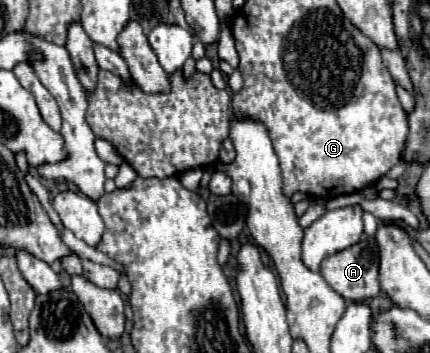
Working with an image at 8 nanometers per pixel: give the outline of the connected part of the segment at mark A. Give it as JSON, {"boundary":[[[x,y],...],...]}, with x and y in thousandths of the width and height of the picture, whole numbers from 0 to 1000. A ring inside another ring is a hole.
{"boundary":[[[870,671],[842,677],[828,694],[767,722],[749,739],[744,756],[749,785],[758,790],[758,802],[800,847],[814,853],[847,853],[847,847],[865,847],[884,830],[884,802],[879,802],[879,694],[870,683]]]}

